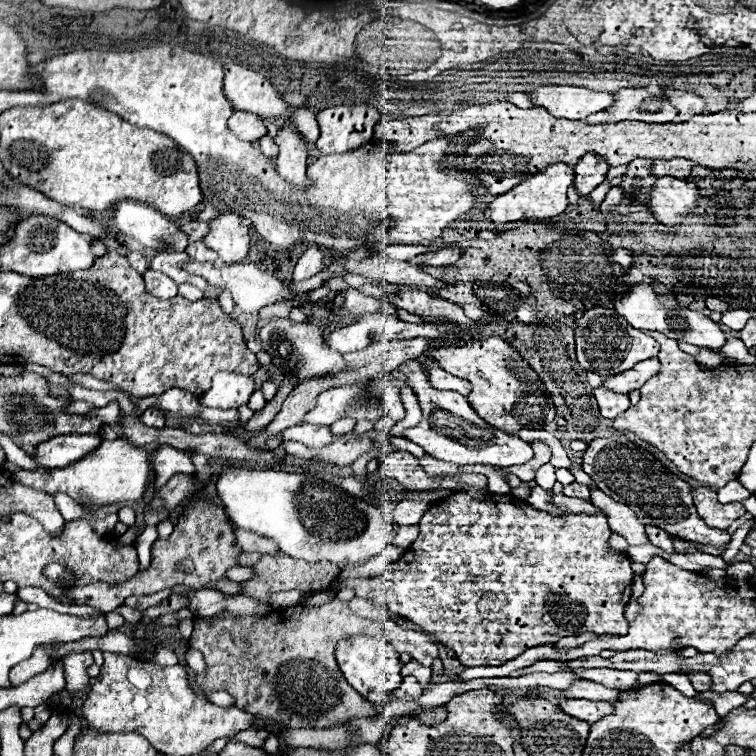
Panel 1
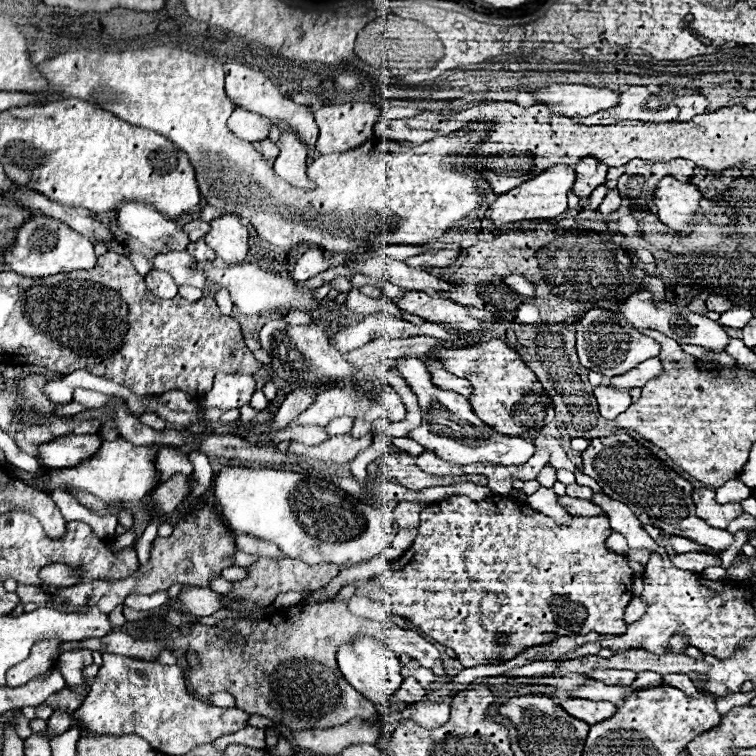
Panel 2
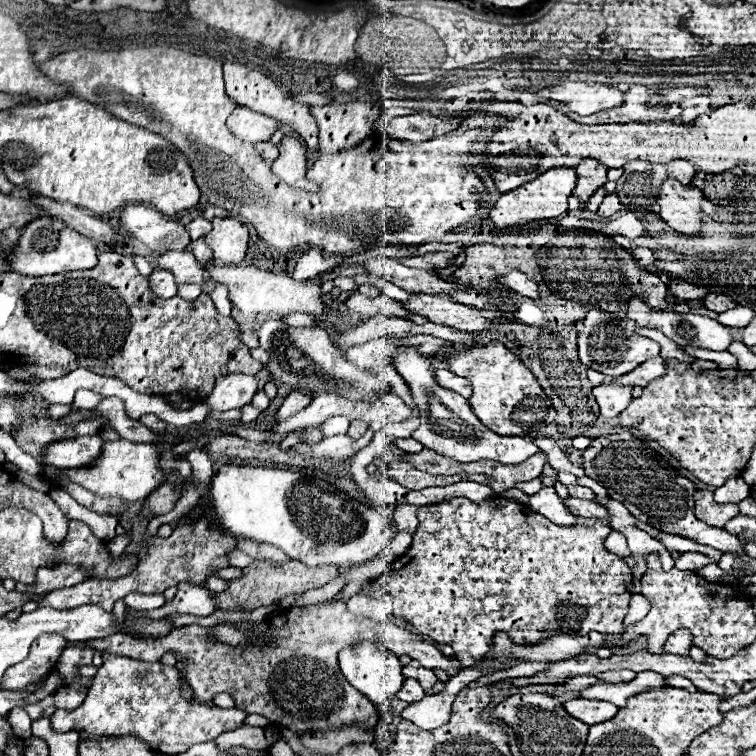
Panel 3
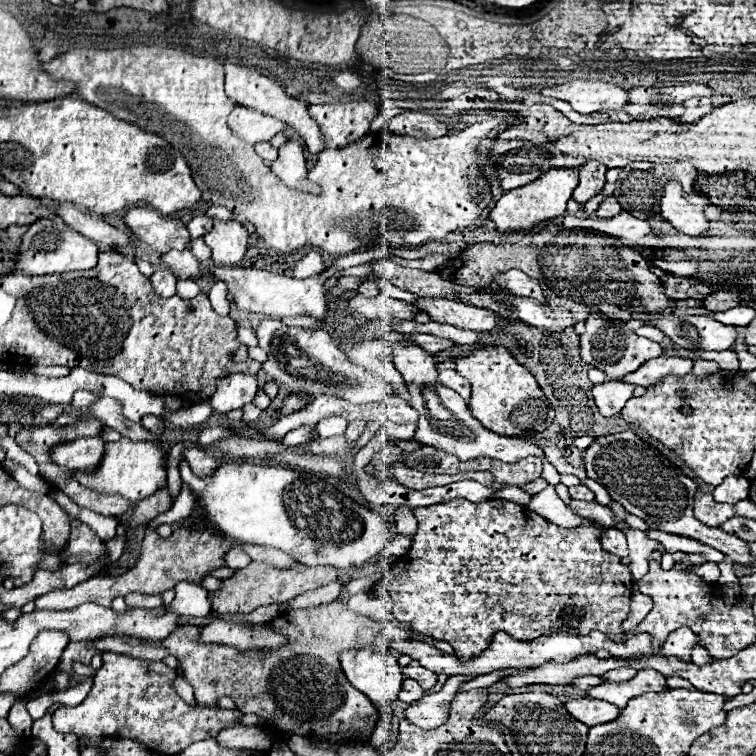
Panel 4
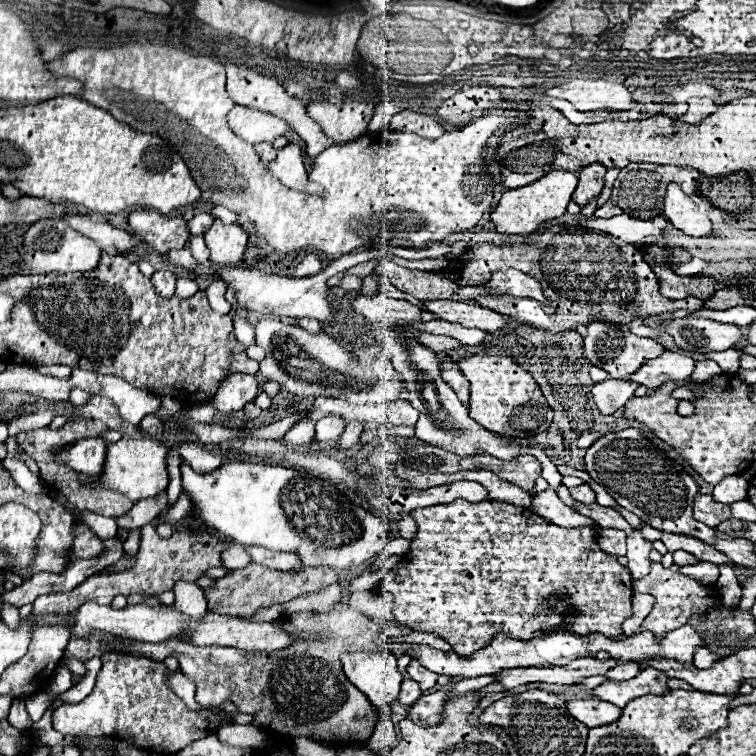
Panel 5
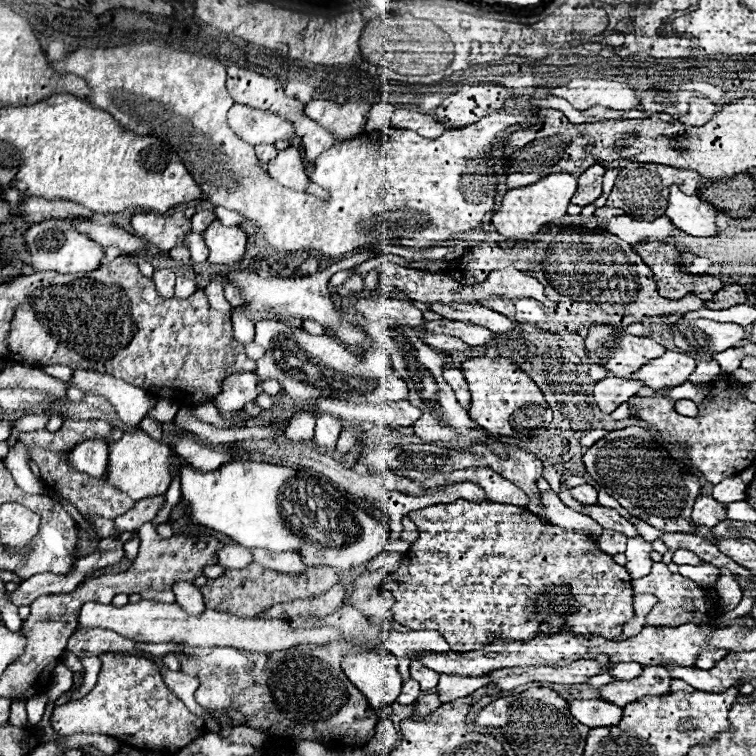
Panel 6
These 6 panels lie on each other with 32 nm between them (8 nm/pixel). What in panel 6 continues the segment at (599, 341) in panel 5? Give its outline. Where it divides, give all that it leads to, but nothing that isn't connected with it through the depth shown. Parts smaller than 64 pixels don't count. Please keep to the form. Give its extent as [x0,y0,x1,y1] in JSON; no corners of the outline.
[584,324,666,378]

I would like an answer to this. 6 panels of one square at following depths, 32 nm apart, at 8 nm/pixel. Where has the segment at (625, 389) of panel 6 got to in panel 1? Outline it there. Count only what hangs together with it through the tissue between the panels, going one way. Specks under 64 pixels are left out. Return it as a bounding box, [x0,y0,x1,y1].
[594,388,630,420]

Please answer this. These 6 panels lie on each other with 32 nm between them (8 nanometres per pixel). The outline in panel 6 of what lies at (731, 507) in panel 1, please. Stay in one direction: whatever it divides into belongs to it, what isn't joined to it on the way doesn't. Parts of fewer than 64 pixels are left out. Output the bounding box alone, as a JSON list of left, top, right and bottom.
[692,496,728,528]

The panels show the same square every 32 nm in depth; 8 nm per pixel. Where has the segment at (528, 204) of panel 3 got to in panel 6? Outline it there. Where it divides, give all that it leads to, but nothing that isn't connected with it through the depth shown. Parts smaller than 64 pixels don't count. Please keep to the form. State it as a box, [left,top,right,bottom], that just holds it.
[492,172,576,240]

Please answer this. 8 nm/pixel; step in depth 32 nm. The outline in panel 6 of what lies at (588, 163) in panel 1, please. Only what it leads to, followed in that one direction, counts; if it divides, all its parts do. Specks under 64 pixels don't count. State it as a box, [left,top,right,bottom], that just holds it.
[572,164,606,206]

